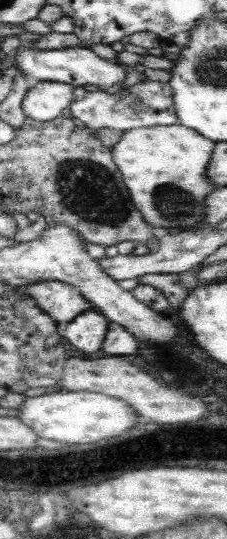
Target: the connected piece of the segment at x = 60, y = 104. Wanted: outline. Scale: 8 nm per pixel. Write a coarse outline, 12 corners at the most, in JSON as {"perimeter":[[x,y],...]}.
{"perimeter":[[31,84],[24,115],[42,123],[65,115],[71,87]]}

